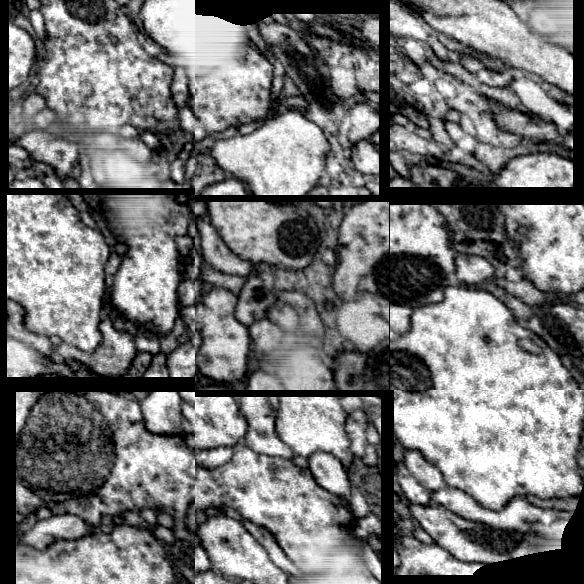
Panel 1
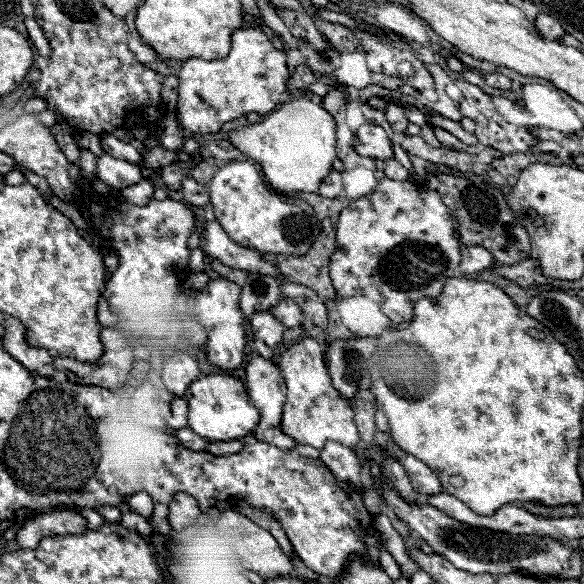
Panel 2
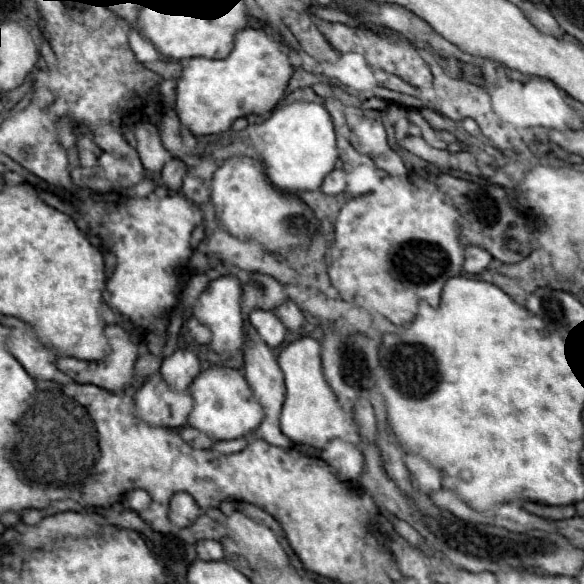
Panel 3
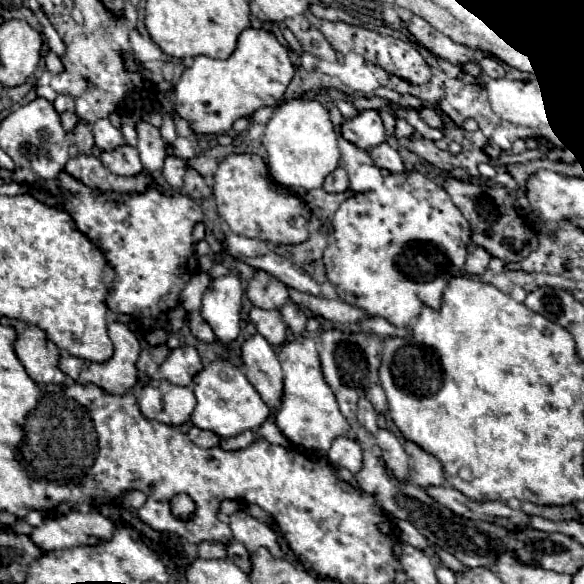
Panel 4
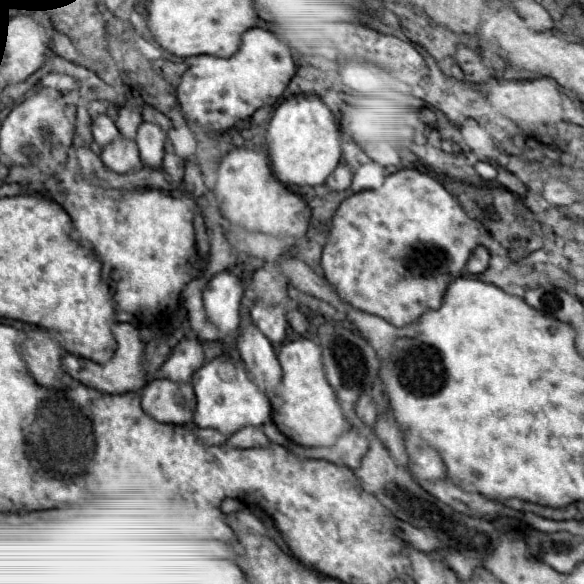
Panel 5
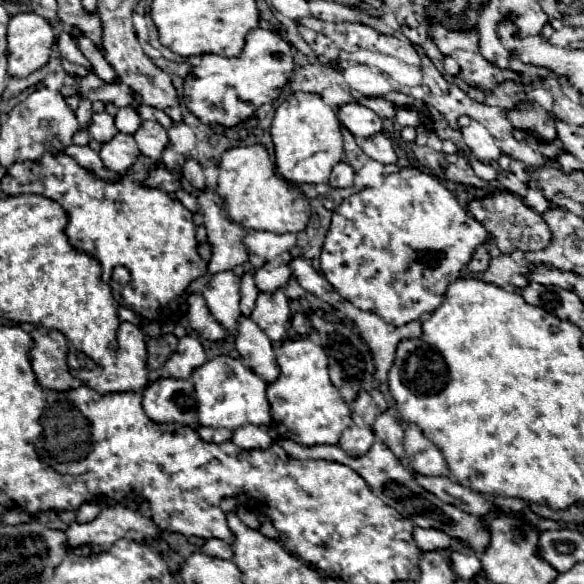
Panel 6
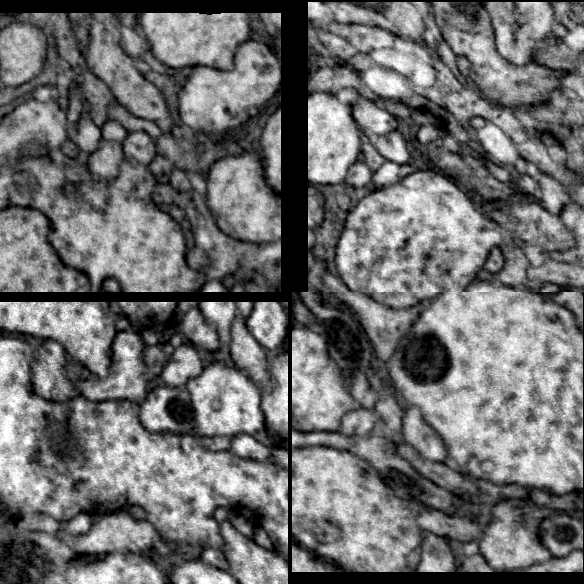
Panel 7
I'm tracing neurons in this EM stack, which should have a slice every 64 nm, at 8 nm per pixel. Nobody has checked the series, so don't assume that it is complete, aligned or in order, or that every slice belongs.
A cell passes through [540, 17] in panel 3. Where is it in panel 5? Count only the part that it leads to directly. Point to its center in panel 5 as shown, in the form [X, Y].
[527, 8]

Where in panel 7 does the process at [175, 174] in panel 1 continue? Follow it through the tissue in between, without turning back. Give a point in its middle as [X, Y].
[161, 165]

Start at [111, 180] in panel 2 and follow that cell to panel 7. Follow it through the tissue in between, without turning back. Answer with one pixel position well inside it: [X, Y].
[105, 161]

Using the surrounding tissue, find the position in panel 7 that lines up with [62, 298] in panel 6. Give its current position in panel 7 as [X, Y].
[57, 308]

